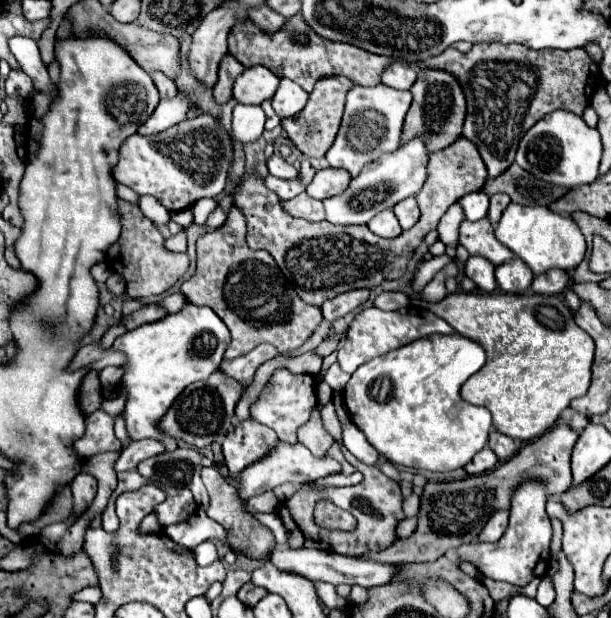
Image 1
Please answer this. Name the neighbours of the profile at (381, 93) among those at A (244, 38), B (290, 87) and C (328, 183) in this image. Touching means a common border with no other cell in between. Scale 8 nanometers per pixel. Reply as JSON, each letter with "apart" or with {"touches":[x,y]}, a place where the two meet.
{"A":{"touches":[366,85]},"B":"apart","C":{"touches":[342,169]}}

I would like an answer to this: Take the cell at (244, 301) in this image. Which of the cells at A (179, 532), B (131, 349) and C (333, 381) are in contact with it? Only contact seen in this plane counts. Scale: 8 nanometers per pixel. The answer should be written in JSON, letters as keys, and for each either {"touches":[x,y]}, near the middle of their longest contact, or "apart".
{"A":"apart","B":{"touches":[220,318]},"C":"apart"}

